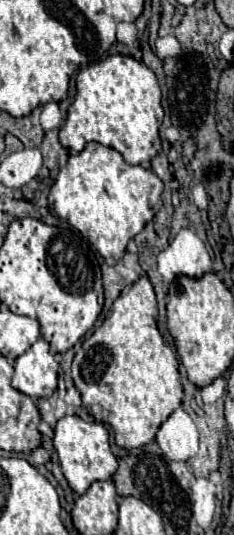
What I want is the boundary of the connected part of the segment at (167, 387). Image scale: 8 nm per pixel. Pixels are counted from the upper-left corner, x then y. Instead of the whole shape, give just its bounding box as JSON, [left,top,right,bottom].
[73,278,183,448]

